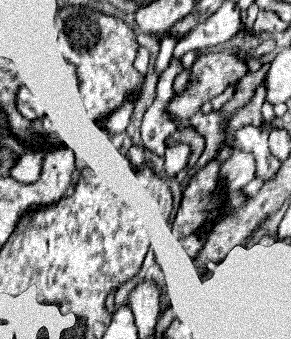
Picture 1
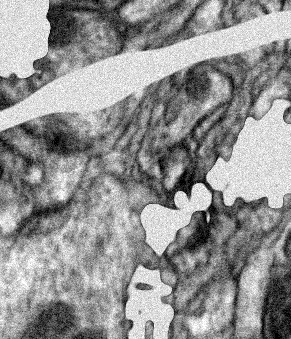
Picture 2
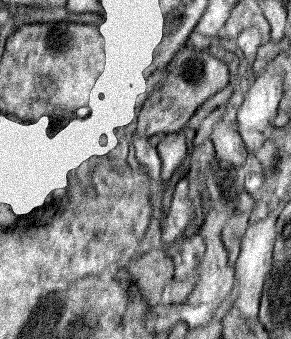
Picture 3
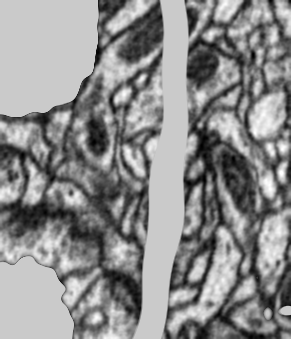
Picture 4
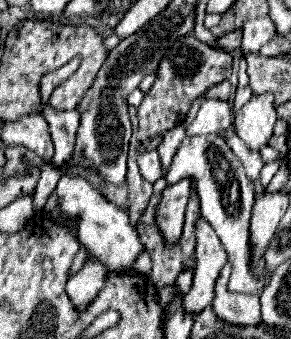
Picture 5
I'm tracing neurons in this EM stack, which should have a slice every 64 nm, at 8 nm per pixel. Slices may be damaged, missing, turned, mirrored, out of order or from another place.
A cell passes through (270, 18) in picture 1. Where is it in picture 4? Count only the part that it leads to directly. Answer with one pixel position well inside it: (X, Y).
(260, 10)

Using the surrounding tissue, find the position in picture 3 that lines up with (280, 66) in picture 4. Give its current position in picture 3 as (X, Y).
(270, 65)

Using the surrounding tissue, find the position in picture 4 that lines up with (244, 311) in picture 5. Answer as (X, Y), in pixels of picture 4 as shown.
(256, 312)

